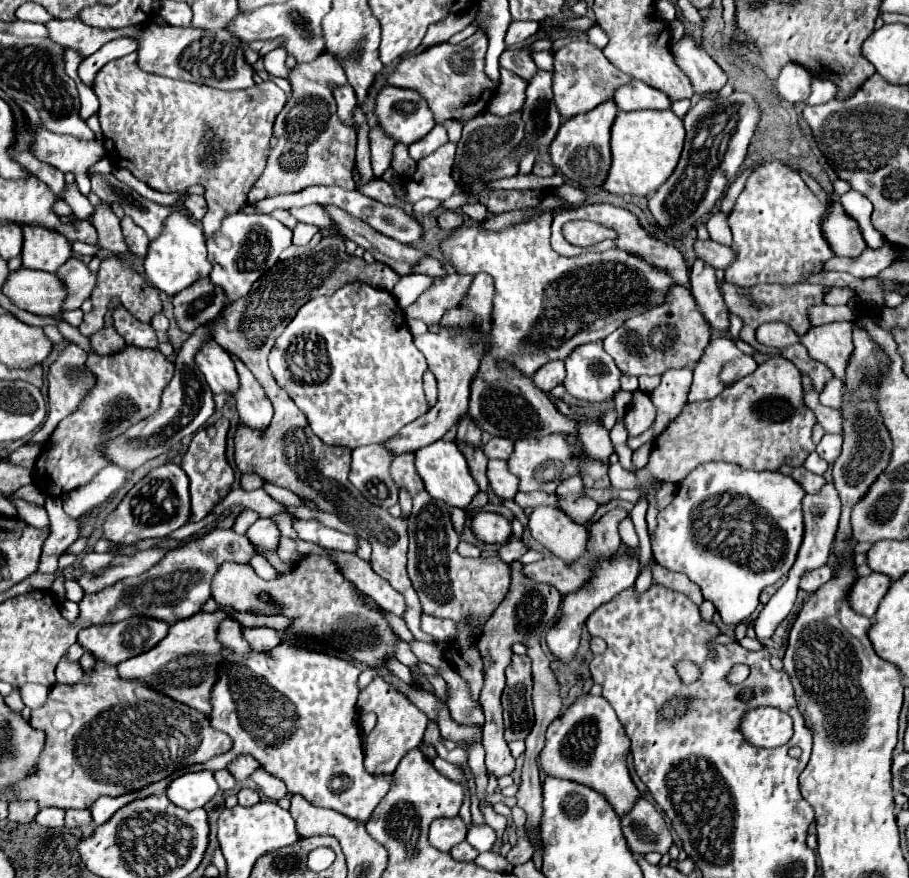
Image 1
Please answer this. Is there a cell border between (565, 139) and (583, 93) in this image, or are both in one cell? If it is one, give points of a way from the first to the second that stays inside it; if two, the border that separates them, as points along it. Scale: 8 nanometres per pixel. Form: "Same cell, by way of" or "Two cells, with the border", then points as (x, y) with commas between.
Two cells, with the border (563, 121), (568, 121), (578, 114), (587, 114), (594, 110), (596, 106), (603, 105), (607, 101), (613, 101)

